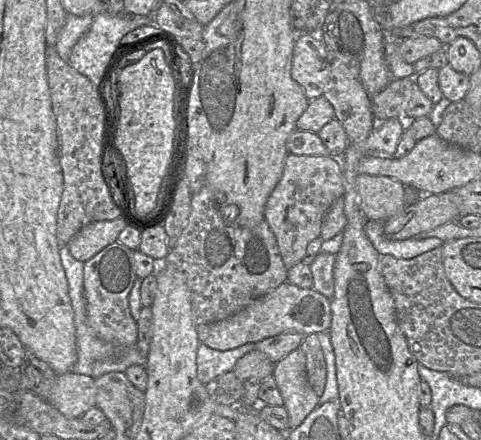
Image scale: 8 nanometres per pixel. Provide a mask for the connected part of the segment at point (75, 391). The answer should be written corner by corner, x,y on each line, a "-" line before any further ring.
75,373
57,375
46,400
67,418
79,418
96,407
95,379

